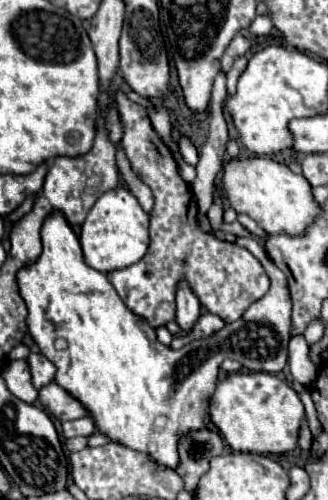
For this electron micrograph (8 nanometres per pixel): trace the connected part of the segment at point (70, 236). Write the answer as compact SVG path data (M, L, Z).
M54 212L46 218L42 226L42 254L40 258L18 272L20 296L28 306L28 330L38 344L40 352L56 366L54 382L72 394L94 420L94 426L100 434L108 436L112 442L118 442L136 452L146 452L158 468L176 470L180 464L178 444L184 436L200 430L206 418L208 398L216 386L216 374L222 360L238 360L244 368L254 372L280 372L288 360L288 340L290 340L290 312L292 302L288 294L286 276L270 262L264 248L254 237L238 237L236 244L250 251L272 280L272 286L264 298L254 302L242 318L232 324L226 324L222 330L208 338L194 340L180 350L164 346L156 338L156 330L140 316L136 316L118 296L114 286L108 282L106 274L90 268L84 262L84 254L74 234L72 226L64 220L62 214Z

